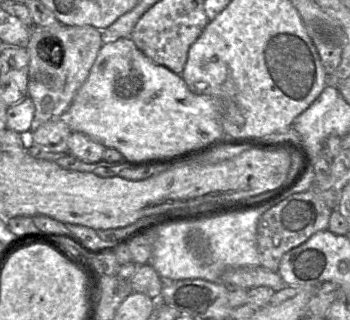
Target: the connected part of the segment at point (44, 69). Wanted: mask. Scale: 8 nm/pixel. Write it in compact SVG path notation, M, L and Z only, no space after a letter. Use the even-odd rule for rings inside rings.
M56 23L46 27L31 26L26 45L29 54L27 97L35 106L35 125L63 118L75 94L88 77L102 45L102 30L90 25L68 26Z

